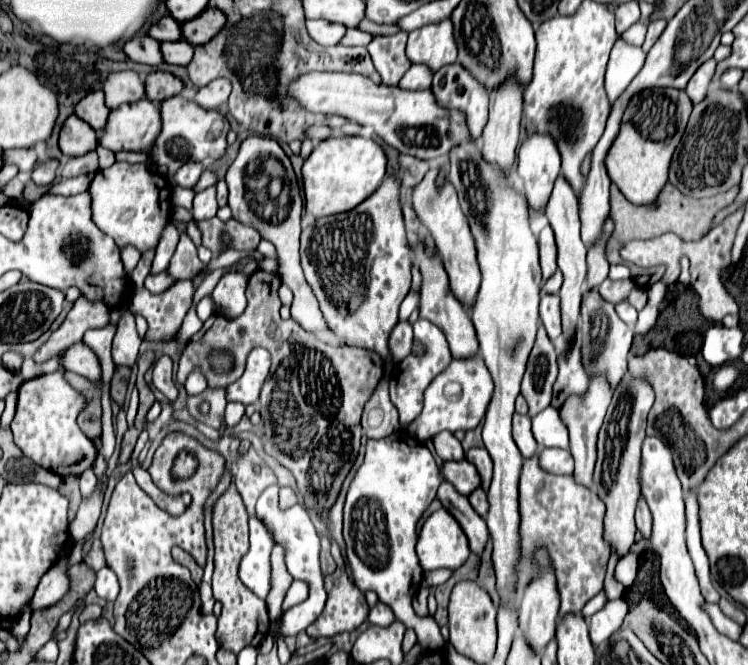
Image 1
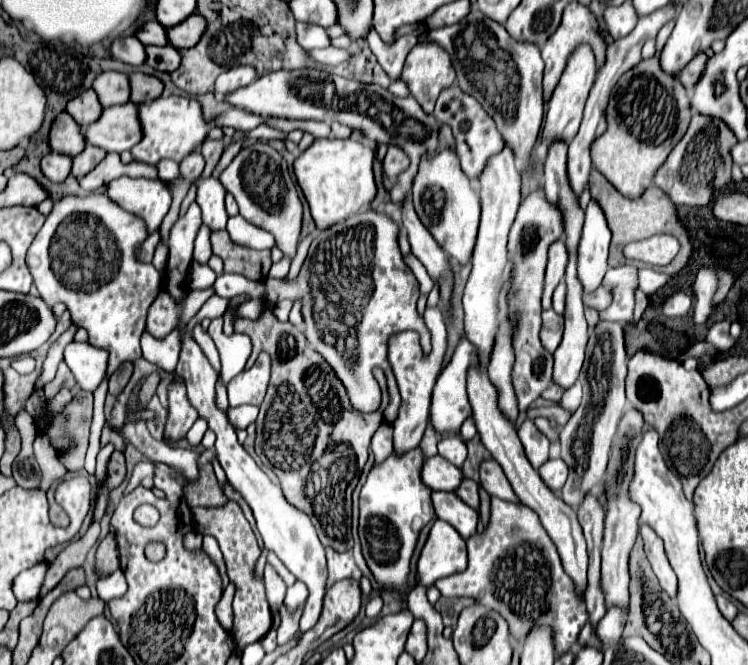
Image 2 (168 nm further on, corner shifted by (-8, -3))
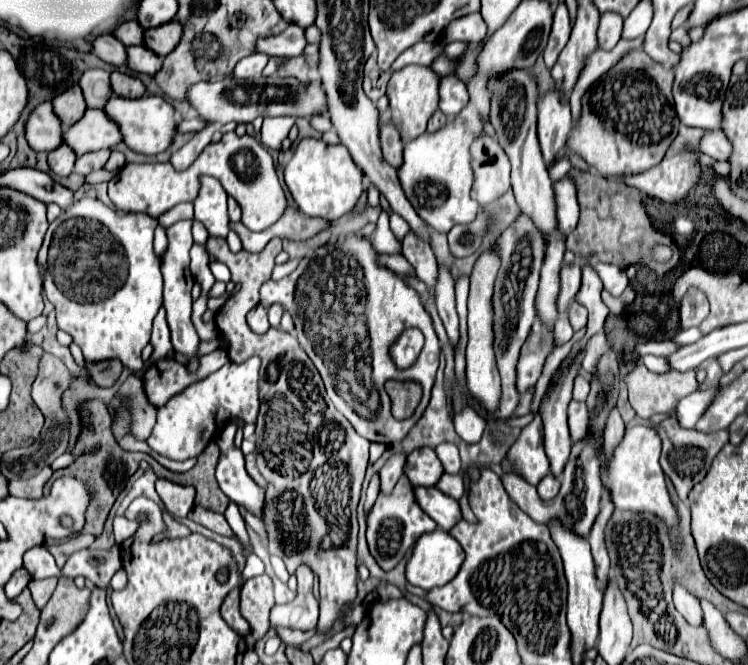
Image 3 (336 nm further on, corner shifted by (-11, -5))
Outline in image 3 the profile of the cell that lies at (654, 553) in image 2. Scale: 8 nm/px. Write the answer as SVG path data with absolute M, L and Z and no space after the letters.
M674 586L674 604L676 604L676 610L688 620L688 624L702 626L700 600L690 596L682 586Z

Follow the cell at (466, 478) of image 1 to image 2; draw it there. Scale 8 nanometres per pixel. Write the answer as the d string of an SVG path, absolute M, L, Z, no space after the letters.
M433 456L427 458L425 462L425 470L421 472L423 482L433 488L433 490L443 490L443 492L453 492L461 486L463 482L463 470L453 466L451 462L447 462L441 456Z

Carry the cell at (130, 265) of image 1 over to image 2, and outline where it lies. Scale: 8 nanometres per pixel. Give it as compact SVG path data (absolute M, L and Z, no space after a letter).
M157 232L157 234L151 234L147 240L143 240L143 242L139 244L139 248L137 248L137 258L139 258L141 262L151 264L153 252L155 252L155 246L157 246L157 244L159 244L159 232Z

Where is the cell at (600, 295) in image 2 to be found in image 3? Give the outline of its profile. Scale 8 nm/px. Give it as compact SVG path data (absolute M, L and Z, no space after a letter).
M574 302L574 304L570 306L570 310L568 310L568 320L570 320L570 326L578 332L578 330L582 330L582 328L586 326L586 318L588 318L586 308L584 308L582 304Z

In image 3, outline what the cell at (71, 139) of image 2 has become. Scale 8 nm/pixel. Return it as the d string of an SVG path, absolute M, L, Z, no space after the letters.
M48 102L38 104L26 122L26 140L36 152L50 152L62 144L60 120Z

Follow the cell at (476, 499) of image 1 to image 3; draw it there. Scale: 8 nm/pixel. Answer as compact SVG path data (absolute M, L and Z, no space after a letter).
M442 474L436 488L446 496L458 500L464 494L464 478L460 474Z

